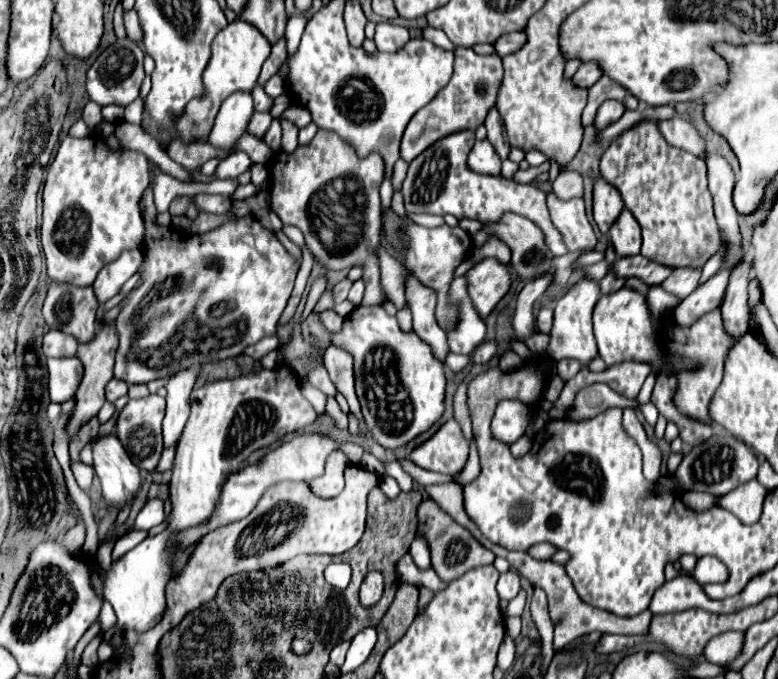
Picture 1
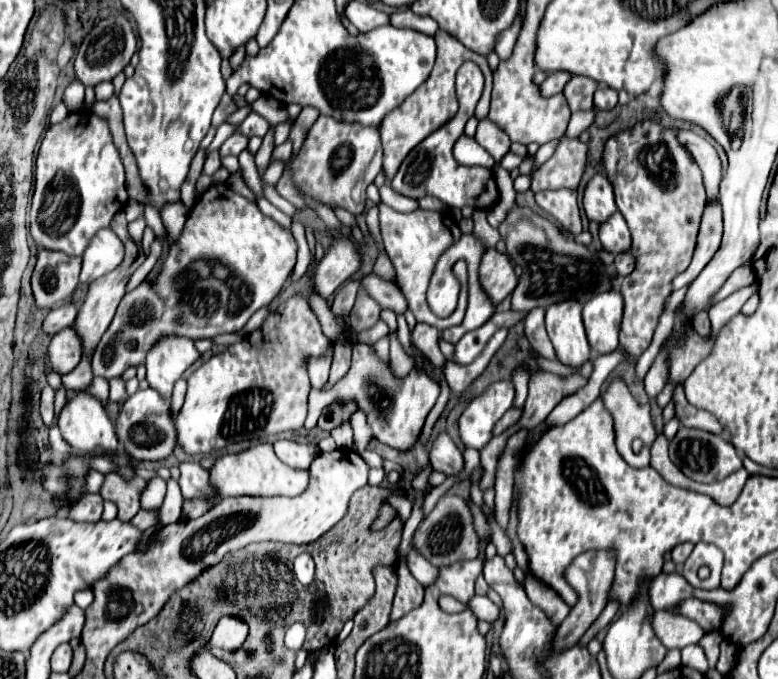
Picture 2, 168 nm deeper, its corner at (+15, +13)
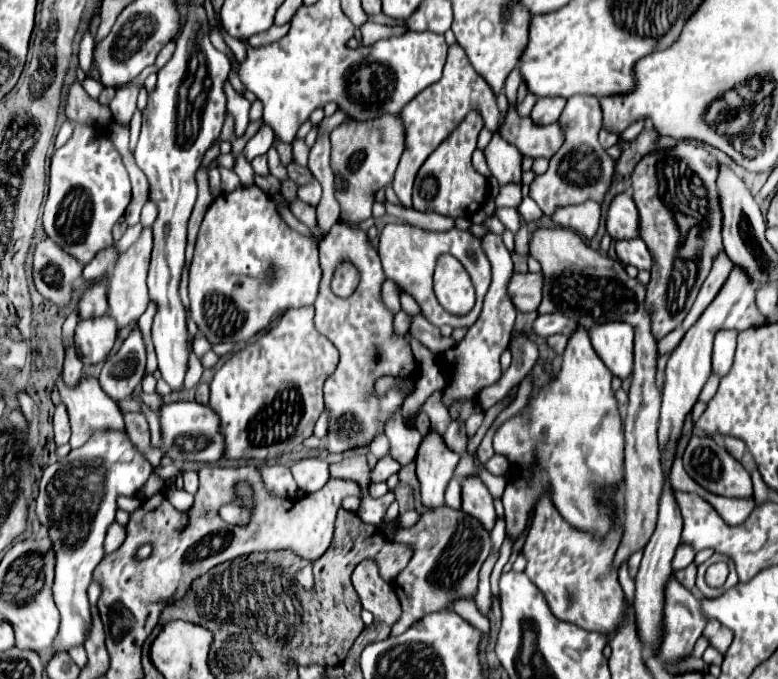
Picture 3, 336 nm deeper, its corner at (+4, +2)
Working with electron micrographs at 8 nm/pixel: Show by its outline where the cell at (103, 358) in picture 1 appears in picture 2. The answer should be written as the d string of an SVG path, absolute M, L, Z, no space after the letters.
M119 210L119 212L113 216L111 228L113 228L113 232L119 236L119 240L121 240L123 246L125 246L125 258L123 258L123 262L121 262L115 270L111 270L109 274L101 276L101 278L97 278L95 282L89 284L87 298L85 298L83 306L79 308L77 322L75 322L75 330L81 334L81 338L83 338L83 348L85 348L85 350L93 350L93 348L97 346L97 342L101 340L101 336L105 334L105 330L109 328L109 324L111 324L111 320L113 320L113 316L115 316L115 310L117 310L121 298L125 296L125 288L127 288L127 282L129 282L131 274L133 274L133 272L141 266L141 262L145 260L143 248L131 238L131 234L129 234L129 230L127 230L127 220L125 220L125 212L123 212L123 210Z

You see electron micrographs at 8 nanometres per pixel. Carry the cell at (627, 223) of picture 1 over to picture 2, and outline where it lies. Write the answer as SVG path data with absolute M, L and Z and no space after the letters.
M613 214L607 222L601 224L599 240L607 252L613 252L613 254L629 252L631 234L629 234L627 222L621 218L621 214Z

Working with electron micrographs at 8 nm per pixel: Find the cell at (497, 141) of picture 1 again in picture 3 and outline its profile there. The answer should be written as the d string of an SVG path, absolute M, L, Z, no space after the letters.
M494 133L492 141L488 143L488 147L484 149L488 167L492 171L492 175L498 179L498 183L510 183L516 181L520 183L520 175L522 175L522 155L514 145L508 145L508 141L504 141L498 133Z

